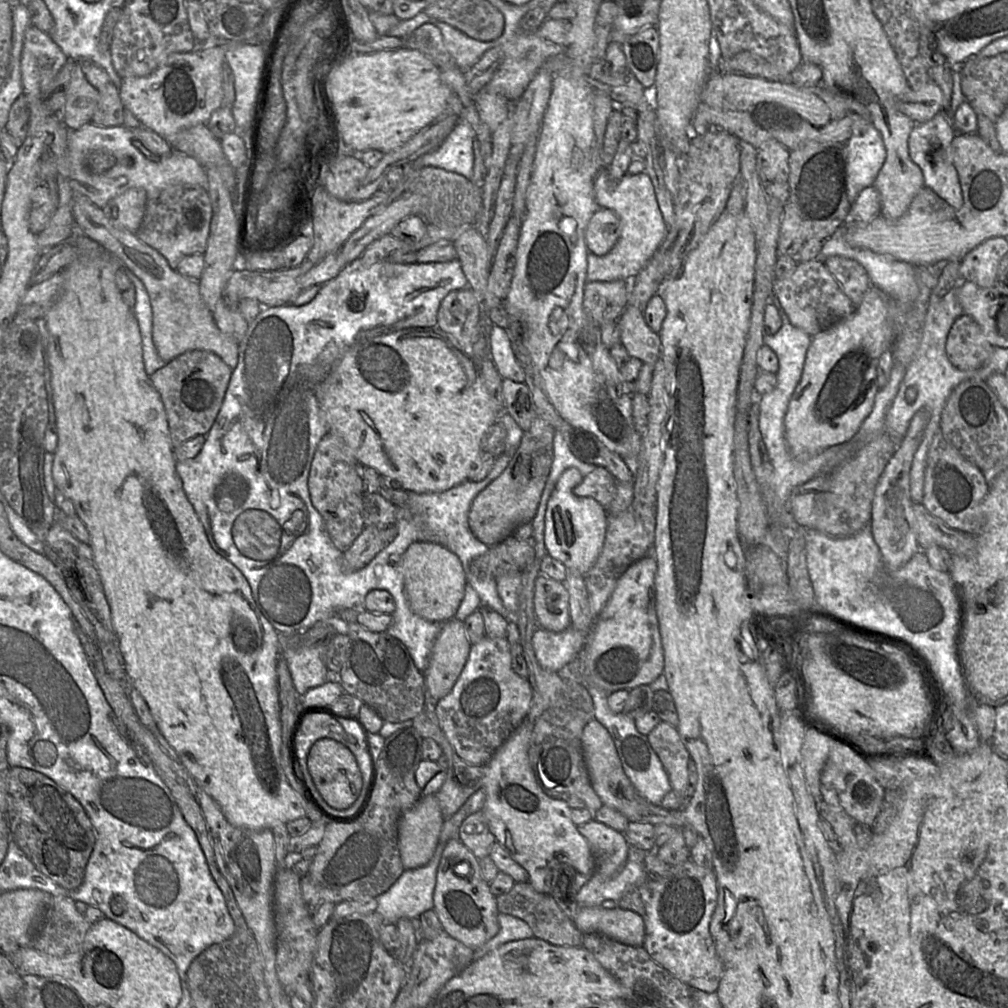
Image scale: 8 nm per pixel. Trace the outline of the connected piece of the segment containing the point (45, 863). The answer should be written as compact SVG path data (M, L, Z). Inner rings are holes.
M10 767L6 817L11 839L40 872L65 889L81 886L96 837L88 815L69 792L37 771Z

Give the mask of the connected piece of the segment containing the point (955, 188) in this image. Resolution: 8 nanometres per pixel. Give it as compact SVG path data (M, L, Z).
M942 110L931 120L916 124L910 134L908 147L911 159L923 173L925 186L931 188L950 206L960 209L963 205L963 194L957 170L952 164L950 156L950 146L956 134L952 118Z

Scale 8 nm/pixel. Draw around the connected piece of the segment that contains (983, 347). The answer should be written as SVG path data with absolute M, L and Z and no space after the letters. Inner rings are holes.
M966 314L958 317L946 340L946 354L951 364L960 370L981 367L990 357L994 347L987 340L980 325Z

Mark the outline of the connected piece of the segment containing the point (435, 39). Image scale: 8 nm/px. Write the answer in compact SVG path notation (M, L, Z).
M431 23L424 24L402 39L402 48L420 51L439 71L458 67L453 56L445 48L443 36L437 26Z

